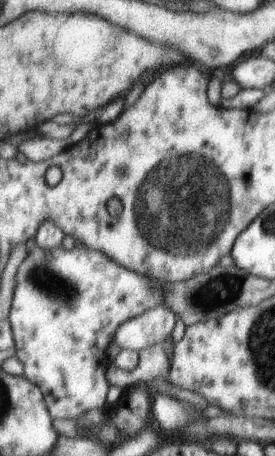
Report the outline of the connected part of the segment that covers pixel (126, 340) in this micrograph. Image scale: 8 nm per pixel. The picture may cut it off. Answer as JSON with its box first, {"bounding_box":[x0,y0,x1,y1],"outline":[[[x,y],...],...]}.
{"bounding_box":[116,306,176,352],"outline":[[[157,306],[124,323],[117,332],[116,346],[140,352],[163,344],[171,336],[175,324],[176,314],[172,314],[170,307]]]}

